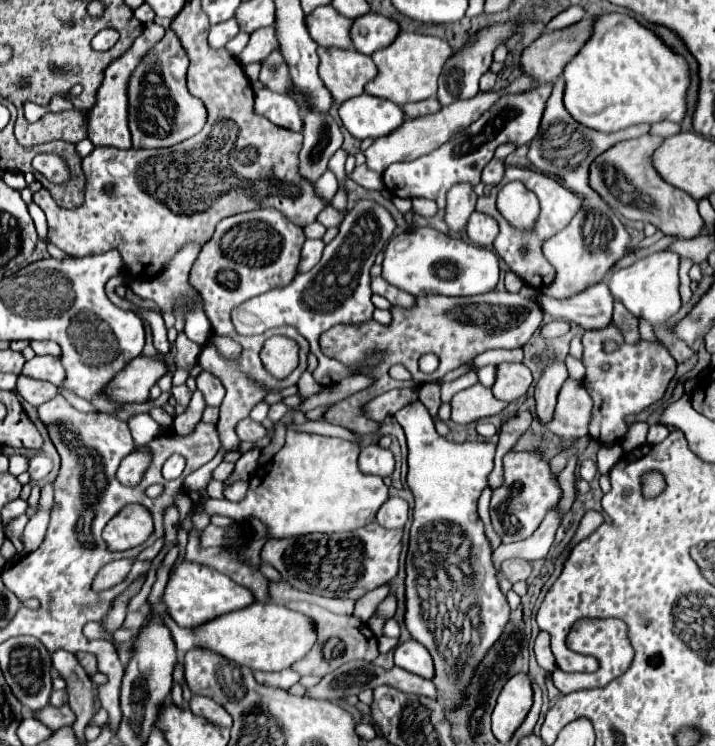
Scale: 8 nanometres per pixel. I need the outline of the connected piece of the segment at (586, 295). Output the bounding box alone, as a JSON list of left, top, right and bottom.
[535,283,613,329]

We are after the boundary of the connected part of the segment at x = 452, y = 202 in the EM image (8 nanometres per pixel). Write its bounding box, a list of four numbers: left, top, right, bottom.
[445,183,477,231]

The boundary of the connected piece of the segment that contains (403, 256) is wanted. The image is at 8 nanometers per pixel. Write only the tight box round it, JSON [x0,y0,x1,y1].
[383,227,499,295]

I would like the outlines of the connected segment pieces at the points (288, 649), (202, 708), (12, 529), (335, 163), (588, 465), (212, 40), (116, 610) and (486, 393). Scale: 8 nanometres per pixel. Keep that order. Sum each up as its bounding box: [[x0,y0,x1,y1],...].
[[161,601,317,671],[189,695,231,727],[6,514,29,560],[329,149,347,181],[579,459,597,481],[209,19,239,49],[101,578,145,634],[451,383,507,425]]

